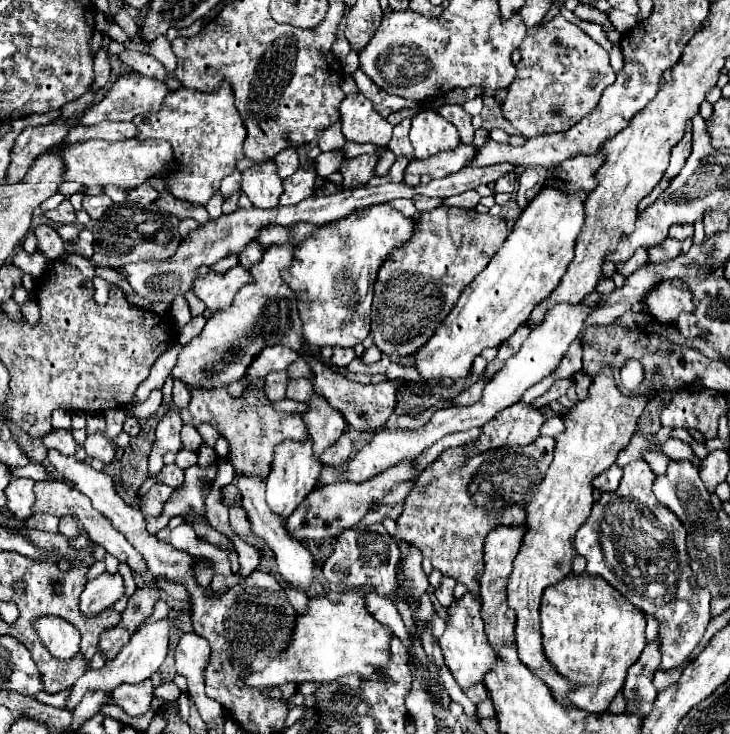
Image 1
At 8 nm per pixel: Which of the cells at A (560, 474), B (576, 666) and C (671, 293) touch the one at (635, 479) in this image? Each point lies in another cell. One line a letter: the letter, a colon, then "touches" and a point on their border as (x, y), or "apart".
A: touches (579, 528)
B: touches (617, 590)
C: apart

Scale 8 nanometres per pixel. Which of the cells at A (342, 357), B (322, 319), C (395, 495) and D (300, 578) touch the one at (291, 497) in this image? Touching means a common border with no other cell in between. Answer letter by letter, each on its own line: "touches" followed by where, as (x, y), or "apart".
A: apart
B: apart
C: apart
D: touches (269, 506)

